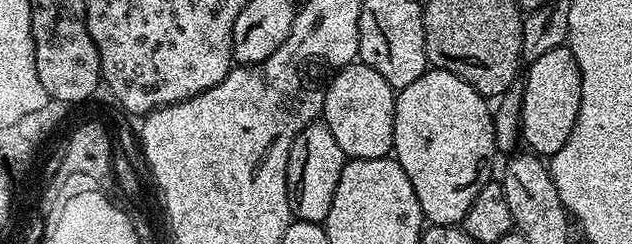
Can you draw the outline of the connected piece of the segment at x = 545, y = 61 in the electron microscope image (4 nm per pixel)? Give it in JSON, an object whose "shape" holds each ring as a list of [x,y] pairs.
{"shape":[[[564,45],[557,49],[549,49],[549,53],[530,60],[527,80],[521,83],[523,89],[523,108],[521,109],[521,139],[528,143],[530,150],[540,157],[556,155],[565,145],[569,133],[573,133],[573,125],[577,121],[577,113],[581,105],[581,69],[577,69],[577,57],[573,57],[571,48]]]}

